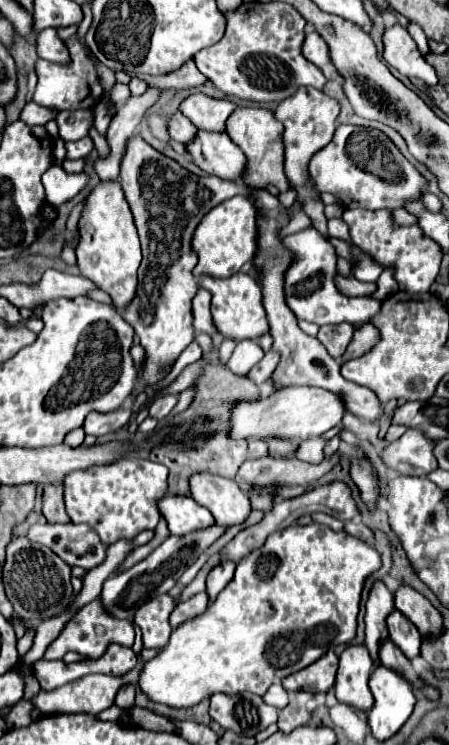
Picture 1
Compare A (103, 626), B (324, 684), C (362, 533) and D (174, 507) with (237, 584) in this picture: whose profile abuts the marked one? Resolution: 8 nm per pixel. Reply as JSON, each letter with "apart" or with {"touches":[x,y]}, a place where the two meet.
{"A":"apart","B":{"touches":[305,667]},"C":{"touches":[355,536]},"D":"apart"}

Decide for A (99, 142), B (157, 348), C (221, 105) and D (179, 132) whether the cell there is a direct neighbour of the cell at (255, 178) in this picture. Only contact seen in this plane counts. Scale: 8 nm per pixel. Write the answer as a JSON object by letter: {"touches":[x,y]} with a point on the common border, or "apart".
{"A":"apart","B":{"touches":[246,185]},"C":{"touches":[227,118]},"D":"apart"}

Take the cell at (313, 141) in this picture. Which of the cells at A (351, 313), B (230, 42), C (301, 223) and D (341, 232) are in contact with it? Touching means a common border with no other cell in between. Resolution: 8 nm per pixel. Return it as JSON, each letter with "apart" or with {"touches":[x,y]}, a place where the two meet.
{"A":{"touches":[321,233]},"B":{"touches":[297,89]},"C":{"touches":[306,216]},"D":{"touches":[327,229]}}

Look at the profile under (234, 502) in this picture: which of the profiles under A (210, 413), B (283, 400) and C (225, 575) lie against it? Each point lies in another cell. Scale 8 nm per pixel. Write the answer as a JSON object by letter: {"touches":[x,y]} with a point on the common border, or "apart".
{"A":{"touches":[211,474]},"B":"apart","C":"apart"}

